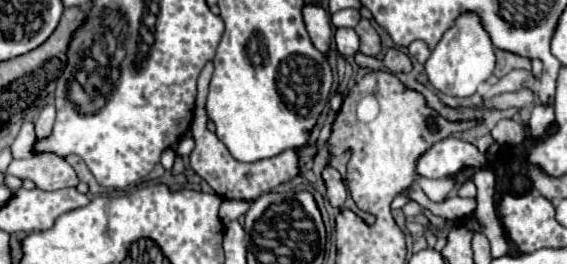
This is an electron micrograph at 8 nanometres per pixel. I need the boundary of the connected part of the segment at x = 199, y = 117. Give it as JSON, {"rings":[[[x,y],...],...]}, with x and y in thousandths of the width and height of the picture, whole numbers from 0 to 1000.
{"rings":[[[367,231],[349,292],[349,367],[346,367],[346,428],[342,428],[342,458],[339,458],[339,519],[346,534],[342,572],[335,580],[335,633],[392,746],[392,754],[427,754],[427,761],[444,761],[451,746],[459,746],[462,731],[476,731],[480,716],[494,708],[497,693],[519,678],[529,640],[526,640],[526,587],[519,564],[508,564],[501,580],[494,580],[494,595],[476,595],[473,610],[455,610],[451,625],[437,625],[437,617],[423,617],[416,610],[402,564],[395,564],[395,542],[374,504],[367,496],[363,466],[367,443],[360,428],[360,383],[367,360],[367,314],[374,292],[377,246]]]}

